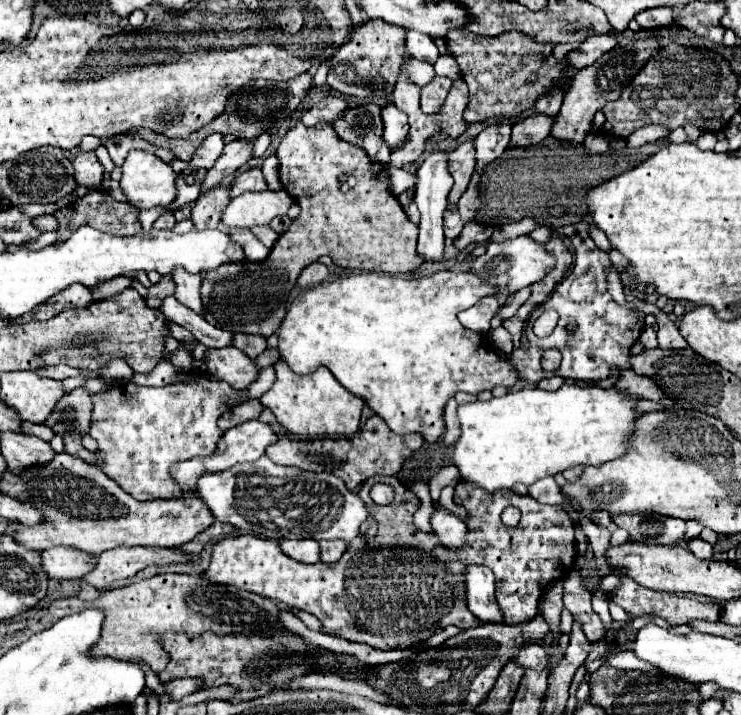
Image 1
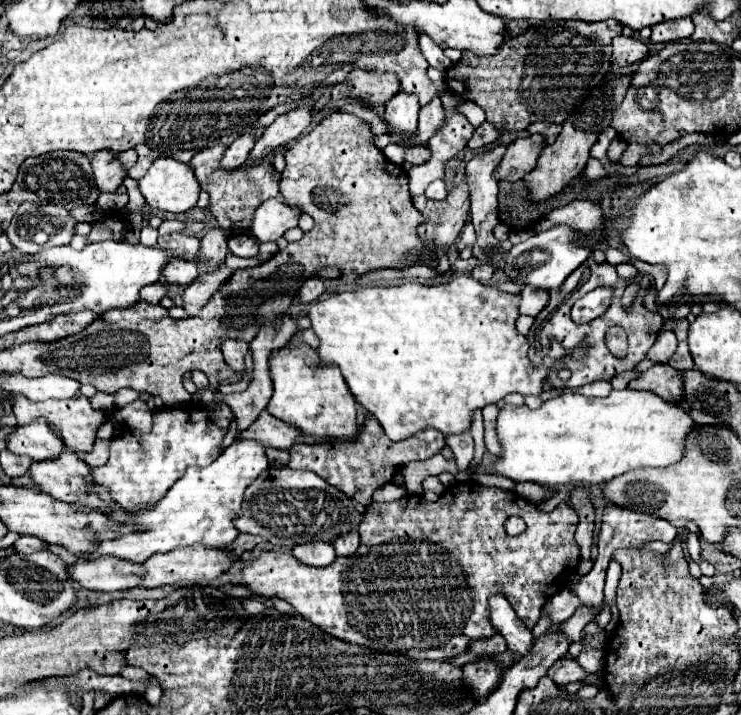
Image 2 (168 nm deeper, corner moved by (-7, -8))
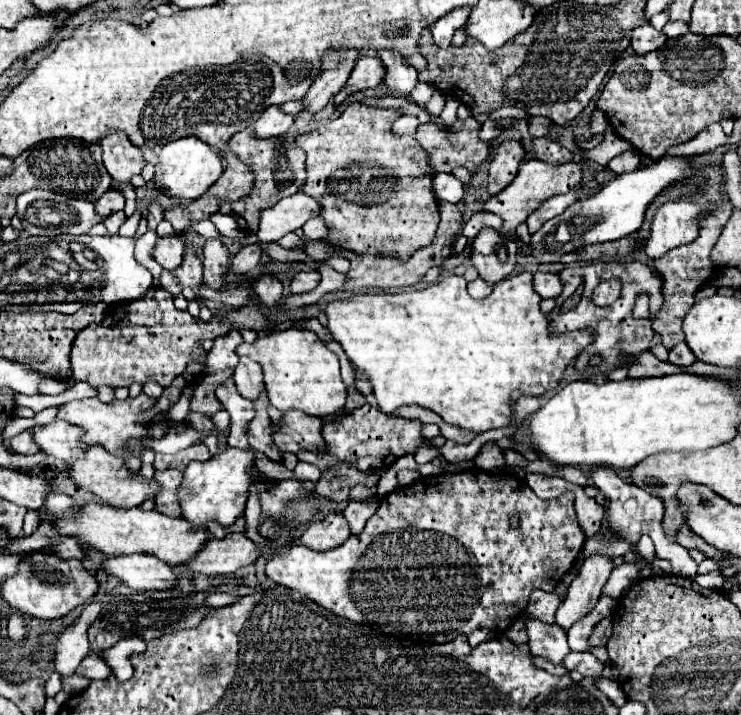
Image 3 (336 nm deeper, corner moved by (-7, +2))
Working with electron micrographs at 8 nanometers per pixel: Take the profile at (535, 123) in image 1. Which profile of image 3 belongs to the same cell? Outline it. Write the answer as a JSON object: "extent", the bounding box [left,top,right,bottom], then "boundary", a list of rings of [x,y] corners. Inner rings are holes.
{"extent":[487,140,525,196],"boundary":[[[505,140],[499,144],[491,164],[489,164],[489,184],[487,192],[493,196],[509,186],[517,174],[521,160],[525,158],[525,150],[517,140]]]}

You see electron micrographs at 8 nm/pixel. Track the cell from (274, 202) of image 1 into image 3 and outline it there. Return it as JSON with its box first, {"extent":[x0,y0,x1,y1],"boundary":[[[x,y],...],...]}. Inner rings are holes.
{"extent":[257,192,319,244],"boundary":[[[297,192],[293,196],[281,198],[277,204],[261,210],[261,222],[257,238],[267,244],[283,238],[287,232],[301,228],[309,218],[319,214],[319,204],[311,196]]]}

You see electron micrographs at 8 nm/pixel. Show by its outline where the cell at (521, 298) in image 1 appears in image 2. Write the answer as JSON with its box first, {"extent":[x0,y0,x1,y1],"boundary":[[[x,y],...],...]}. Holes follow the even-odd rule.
{"extent":[521,286,549,316],"boundary":[[[523,286],[523,290],[521,290],[521,314],[537,316],[545,308],[545,304],[549,304],[549,292],[547,290]]]}

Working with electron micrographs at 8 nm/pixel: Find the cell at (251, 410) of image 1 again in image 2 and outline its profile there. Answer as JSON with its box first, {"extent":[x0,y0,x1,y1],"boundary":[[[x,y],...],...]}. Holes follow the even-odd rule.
{"extent":[241,410,301,450],"boundary":[[[267,410],[251,424],[249,430],[241,432],[245,438],[253,438],[261,442],[265,448],[279,448],[279,450],[289,450],[293,444],[297,444],[297,438],[301,436],[301,430],[293,424],[285,424],[271,416]]]}

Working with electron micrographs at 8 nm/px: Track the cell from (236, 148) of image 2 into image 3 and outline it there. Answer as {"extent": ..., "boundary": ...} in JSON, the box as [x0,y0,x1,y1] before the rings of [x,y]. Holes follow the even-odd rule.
{"extent":[253,106,295,138],"boundary":[[[269,106],[259,116],[259,120],[253,124],[255,138],[273,138],[273,136],[285,134],[289,130],[289,126],[293,124],[293,120],[295,120],[295,116],[283,114],[279,110],[279,106]]]}

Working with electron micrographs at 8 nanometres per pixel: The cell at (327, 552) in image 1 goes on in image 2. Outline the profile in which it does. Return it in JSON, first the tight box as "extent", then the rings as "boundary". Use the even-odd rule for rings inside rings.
{"extent":[335,528,359,556],"boundary":[[[357,528],[353,532],[349,532],[349,536],[339,536],[335,540],[335,550],[337,556],[349,556],[351,552],[355,552],[359,548],[359,532]]]}

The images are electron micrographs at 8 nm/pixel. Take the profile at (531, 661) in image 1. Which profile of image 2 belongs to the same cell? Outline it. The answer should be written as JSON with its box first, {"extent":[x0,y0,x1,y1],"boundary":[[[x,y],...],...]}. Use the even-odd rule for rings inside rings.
{"extent":[547,658,589,686],"boundary":[[[561,658],[561,660],[557,660],[557,662],[549,668],[547,676],[549,676],[555,684],[565,686],[565,684],[569,684],[569,682],[583,682],[583,680],[589,676],[589,672],[585,672],[585,670],[577,664],[577,660]]]}

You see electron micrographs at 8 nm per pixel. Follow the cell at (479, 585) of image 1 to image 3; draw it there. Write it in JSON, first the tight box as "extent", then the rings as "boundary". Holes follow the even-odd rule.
{"extent":[525,620,569,664],"boundary":[[[537,620],[525,622],[529,636],[529,648],[533,656],[545,656],[555,664],[561,664],[565,654],[569,654],[567,634],[557,624],[543,624]]]}

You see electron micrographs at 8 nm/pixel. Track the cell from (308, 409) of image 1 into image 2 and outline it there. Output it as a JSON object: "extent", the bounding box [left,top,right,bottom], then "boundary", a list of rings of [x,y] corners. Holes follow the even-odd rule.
{"extent":[267,342,357,438],"boundary":[[[303,342],[287,344],[269,358],[273,396],[267,412],[319,438],[353,438],[357,434],[357,404],[337,366],[323,366],[317,352]]]}

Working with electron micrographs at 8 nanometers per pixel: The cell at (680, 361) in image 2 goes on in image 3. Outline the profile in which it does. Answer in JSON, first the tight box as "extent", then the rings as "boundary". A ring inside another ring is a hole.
{"extent":[669,342,697,366],"boundary":[[[679,342],[675,348],[671,348],[669,352],[669,362],[673,364],[679,364],[679,366],[689,366],[693,364],[697,358],[695,354],[691,352],[691,348],[685,344],[685,342]]]}

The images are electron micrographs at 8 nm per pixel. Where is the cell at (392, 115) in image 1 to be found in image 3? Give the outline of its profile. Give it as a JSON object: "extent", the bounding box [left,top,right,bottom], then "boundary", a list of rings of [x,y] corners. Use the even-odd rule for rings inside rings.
{"extent":[377,52,417,98],"boundary":[[[379,52],[377,54],[381,58],[381,62],[385,62],[389,74],[385,76],[385,84],[387,88],[403,98],[409,98],[409,94],[413,92],[413,88],[417,86],[417,70],[413,66],[409,66],[399,54],[393,52]]]}

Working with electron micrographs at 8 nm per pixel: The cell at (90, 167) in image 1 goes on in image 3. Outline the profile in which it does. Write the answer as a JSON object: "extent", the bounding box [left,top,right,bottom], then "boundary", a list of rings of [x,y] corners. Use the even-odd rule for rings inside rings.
{"extent":[99,134,145,182],"boundary":[[[109,134],[99,146],[103,150],[103,164],[115,182],[129,182],[135,174],[141,174],[145,166],[143,154],[125,138],[125,134]]]}

